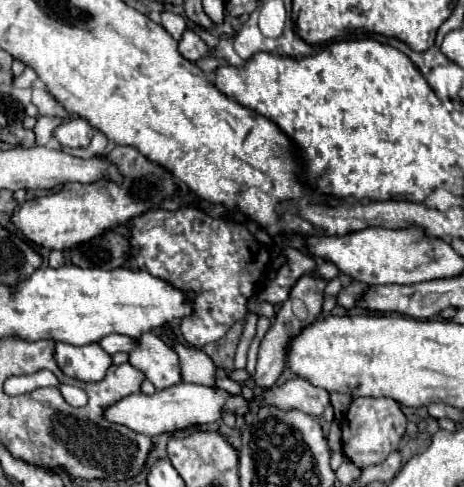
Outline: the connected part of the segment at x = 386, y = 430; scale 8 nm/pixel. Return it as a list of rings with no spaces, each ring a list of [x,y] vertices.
[[[356,397],[346,413],[346,421],[342,423],[342,451],[360,469],[378,465],[386,461],[386,457],[400,447],[400,441],[406,433],[406,425],[408,421],[394,399]]]

